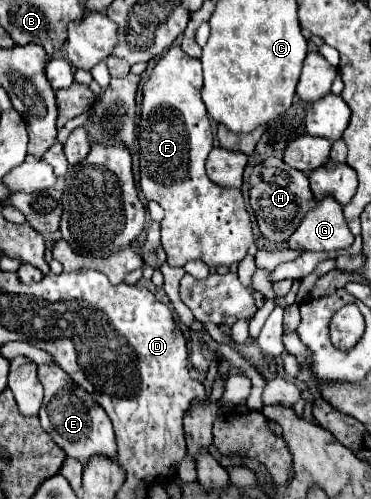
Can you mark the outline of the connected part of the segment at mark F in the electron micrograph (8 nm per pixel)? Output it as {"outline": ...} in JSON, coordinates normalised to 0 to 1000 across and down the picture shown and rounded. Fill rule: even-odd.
{"outline":[[[482,90],[461,94],[456,102],[445,102],[434,110],[434,118],[418,126],[418,134],[407,138],[391,170],[385,170],[385,222],[380,222],[380,263],[375,263],[375,355],[380,355],[380,383],[396,399],[412,399],[423,403],[439,419],[445,419],[445,435],[434,443],[434,487],[439,487],[439,499],[450,507],[450,519],[456,519],[456,495],[461,495],[461,475],[477,475],[472,479],[472,495],[499,495],[499,487],[526,487],[531,491],[531,479],[563,479],[563,499],[569,507],[644,507],[644,519],[633,523],[650,523],[660,511],[666,511],[666,499],[671,491],[687,483],[682,475],[682,463],[677,463],[677,443],[671,443],[671,427],[660,419],[660,403],[655,403],[655,391],[650,391],[650,379],[601,379],[596,371],[574,367],[558,351],[553,351],[553,319],[558,319],[558,307],[574,299],[574,267],[569,267],[569,246],[563,246],[563,230],[558,230],[558,218],[553,218],[553,206],[542,202],[542,178],[547,178],[547,150],[542,150],[542,122],[536,118],[520,118],[509,114]]]}

